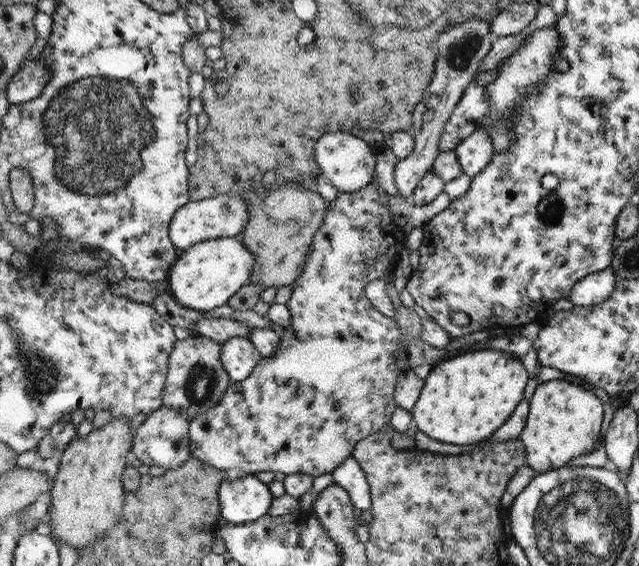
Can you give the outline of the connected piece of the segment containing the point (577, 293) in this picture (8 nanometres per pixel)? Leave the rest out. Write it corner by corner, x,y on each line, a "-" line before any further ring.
609,267
594,274
587,274
573,287
569,298
575,306
592,306
609,298
615,286
617,275

